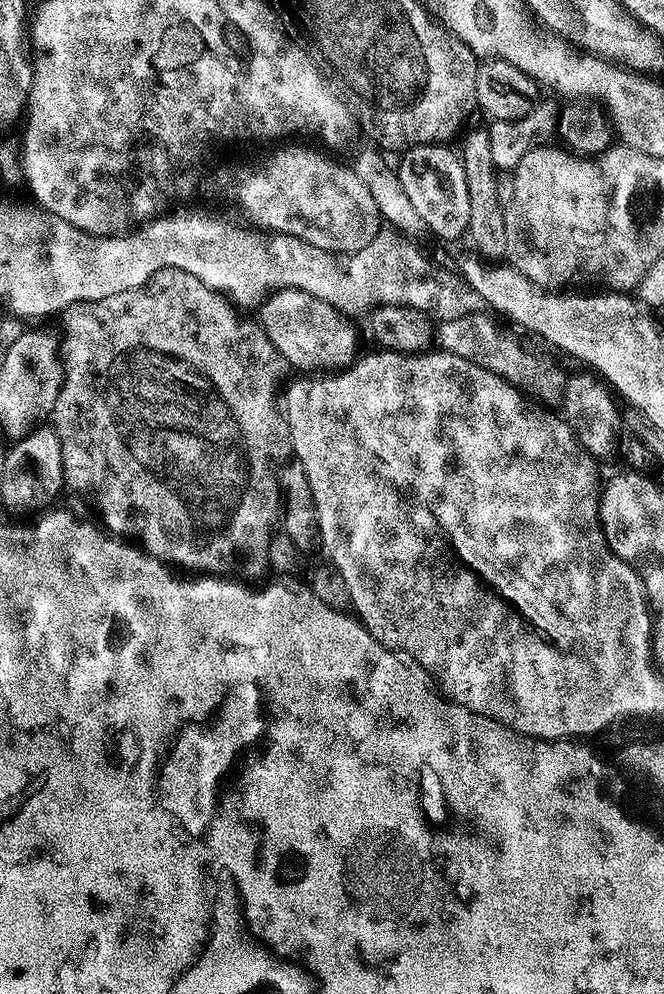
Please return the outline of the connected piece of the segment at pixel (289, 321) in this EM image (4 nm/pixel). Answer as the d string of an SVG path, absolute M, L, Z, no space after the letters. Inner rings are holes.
M293 288L277 289L266 296L259 305L258 323L266 334L269 342L278 350L281 359L298 369L304 374L314 374L317 372L333 372L347 367L355 359L356 350L354 345L358 342L358 336L352 325L348 324L339 309L330 307L328 303L321 299L314 298L313 295Z

